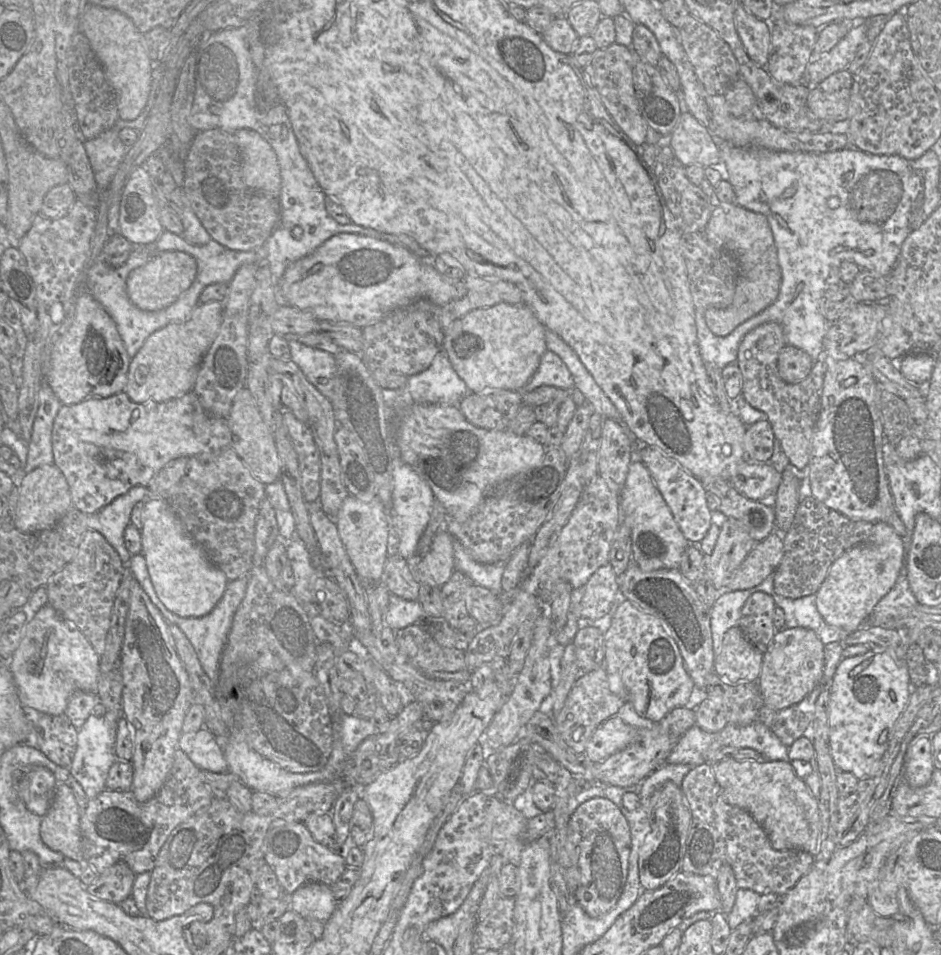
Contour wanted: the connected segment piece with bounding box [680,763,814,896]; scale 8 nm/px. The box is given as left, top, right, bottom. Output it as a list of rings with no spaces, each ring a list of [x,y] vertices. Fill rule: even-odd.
[[[704,763],[692,767],[684,777],[680,788],[691,812],[691,824],[686,841],[681,870],[699,876],[716,879],[722,865],[732,867],[738,888],[750,889],[762,895],[775,893],[785,895],[814,865],[814,856],[802,850],[775,850],[764,829],[745,810],[730,805],[724,798],[721,787],[712,772],[711,765]]]

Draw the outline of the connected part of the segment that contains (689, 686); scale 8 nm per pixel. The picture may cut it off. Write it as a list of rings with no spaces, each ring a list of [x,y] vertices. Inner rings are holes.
[[[628,600],[620,603],[614,610],[611,624],[604,633],[603,668],[610,678],[610,690],[629,702],[639,716],[653,723],[660,722],[671,710],[684,707],[695,686],[684,667],[680,650],[668,625],[657,616],[640,610]]]

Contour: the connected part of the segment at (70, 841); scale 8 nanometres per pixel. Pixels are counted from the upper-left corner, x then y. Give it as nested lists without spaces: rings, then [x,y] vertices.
[[[67,782],[56,786],[52,805],[43,817],[40,836],[52,850],[82,862],[80,809]]]

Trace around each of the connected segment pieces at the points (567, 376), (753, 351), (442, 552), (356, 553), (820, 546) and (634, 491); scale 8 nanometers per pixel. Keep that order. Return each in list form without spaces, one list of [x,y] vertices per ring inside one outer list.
[[[546,350],[539,366],[529,381],[517,392],[522,396],[540,386],[554,386],[567,391],[575,388],[573,377],[562,359],[550,350]]]
[[[776,322],[764,323],[744,336],[737,355],[737,364],[742,375],[741,393],[753,408],[767,415],[767,421],[789,459],[790,467],[797,472],[805,472],[820,410],[820,391],[816,390],[810,377],[796,384],[786,383],[780,378],[777,361],[785,345],[782,326]]]
[[[443,528],[432,540],[428,551],[419,562],[419,583],[443,586],[454,569],[454,537]]]
[[[348,495],[334,519],[340,539],[357,575],[364,581],[381,581],[387,561],[388,512],[377,497],[369,502]]]
[[[812,496],[801,497],[791,527],[782,534],[783,557],[772,574],[775,593],[790,599],[815,595],[833,562],[851,548],[865,543],[872,528],[873,523],[852,520]]]
[[[633,459],[619,493],[620,523],[631,531],[632,559],[643,571],[679,568],[684,550],[691,544],[680,531],[670,508],[656,487],[649,470]]]

